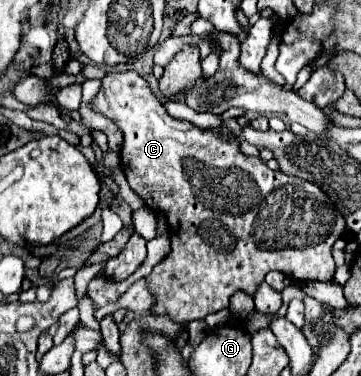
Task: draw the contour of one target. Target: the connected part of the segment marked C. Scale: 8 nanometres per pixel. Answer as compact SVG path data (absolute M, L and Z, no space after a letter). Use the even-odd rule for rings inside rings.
M137 72L107 74L101 90L91 100L91 108L113 120L123 132L121 168L131 190L169 220L171 252L145 278L149 292L155 296L151 314L167 314L177 324L201 320L207 314L229 308L229 298L239 290L253 296L271 270L279 270L301 282L333 280L335 262L331 246L341 238L345 218L317 184L299 176L273 172L257 156L243 154L237 140L229 140L229 136L213 132L213 128L201 130L191 122L169 116L153 96L147 80Z

